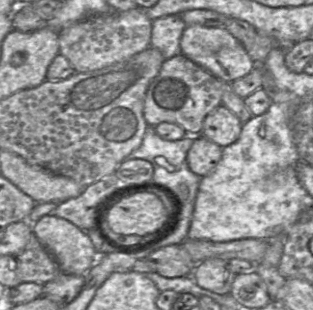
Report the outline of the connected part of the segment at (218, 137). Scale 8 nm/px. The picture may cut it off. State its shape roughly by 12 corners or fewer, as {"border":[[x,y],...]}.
{"border":[[220,105],[201,135],[224,148],[239,139],[236,114]]}

